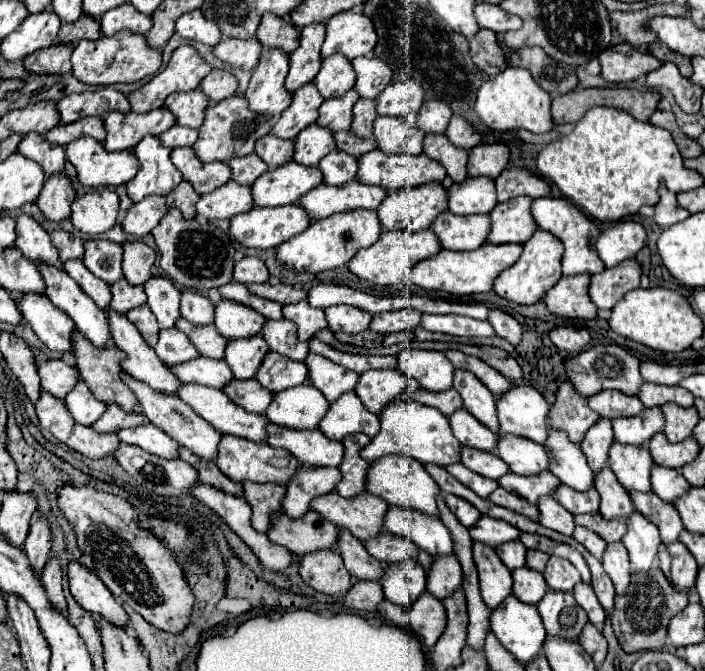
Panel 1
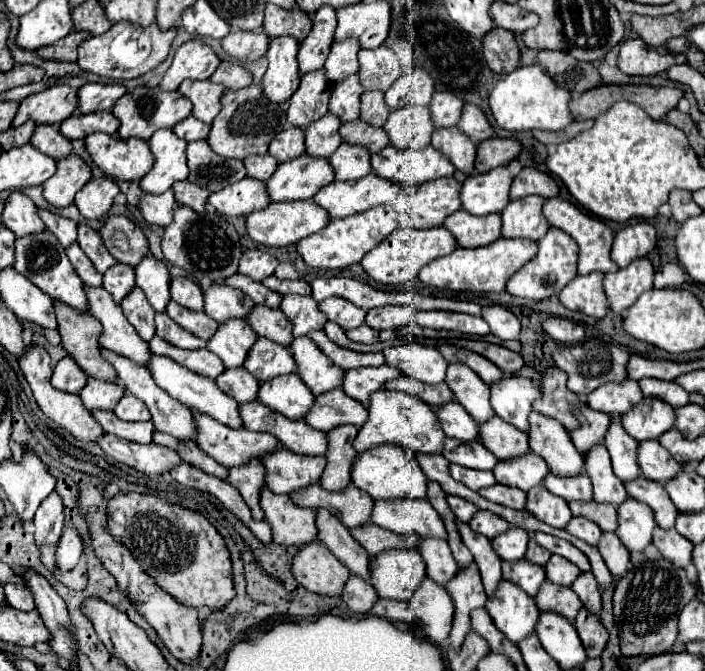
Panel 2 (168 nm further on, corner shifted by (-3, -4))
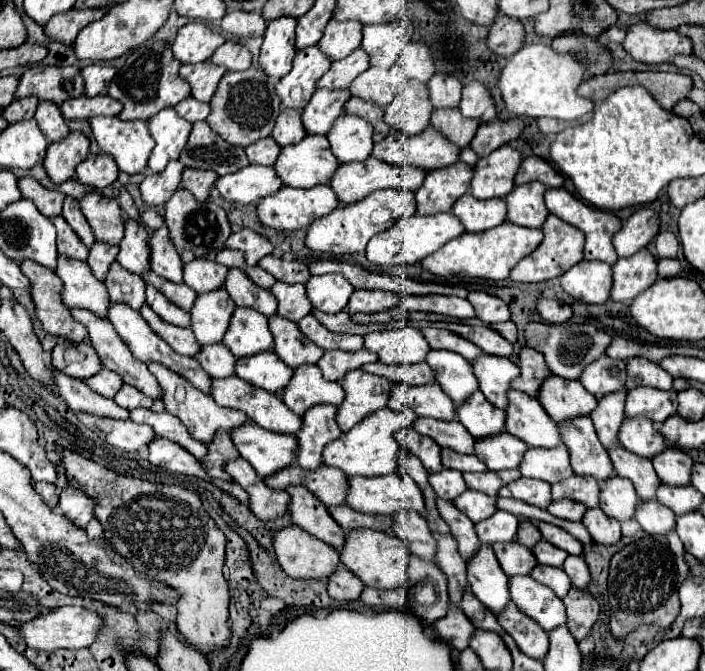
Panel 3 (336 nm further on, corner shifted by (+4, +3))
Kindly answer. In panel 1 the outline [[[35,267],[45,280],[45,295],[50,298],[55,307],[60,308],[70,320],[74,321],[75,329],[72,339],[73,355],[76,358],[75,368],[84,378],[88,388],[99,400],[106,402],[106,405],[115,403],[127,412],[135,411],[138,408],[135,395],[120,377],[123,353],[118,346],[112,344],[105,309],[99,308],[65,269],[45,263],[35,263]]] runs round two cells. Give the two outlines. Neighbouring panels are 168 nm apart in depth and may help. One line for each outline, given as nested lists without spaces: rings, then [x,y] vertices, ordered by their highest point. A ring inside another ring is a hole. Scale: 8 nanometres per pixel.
[[[35,263],[35,267],[41,273],[42,279],[45,280],[45,295],[50,298],[51,303],[55,304],[55,307],[60,308],[67,314],[70,320],[74,321],[75,329],[83,336],[86,336],[90,343],[98,347],[111,345],[110,328],[108,327],[108,317],[105,309],[99,308],[65,269],[53,267],[45,263]]]
[[[74,329],[72,339],[73,355],[74,358],[76,358],[75,368],[78,370],[78,373],[80,373],[80,376],[84,378],[83,380],[91,392],[93,392],[99,400],[106,402],[106,405],[115,403],[118,404],[118,407],[122,407],[122,409],[127,412],[135,411],[138,408],[135,395],[120,377],[122,373],[121,360],[123,360],[123,353],[120,348],[113,344],[98,347],[90,343],[90,340],[77,331],[77,329]]]

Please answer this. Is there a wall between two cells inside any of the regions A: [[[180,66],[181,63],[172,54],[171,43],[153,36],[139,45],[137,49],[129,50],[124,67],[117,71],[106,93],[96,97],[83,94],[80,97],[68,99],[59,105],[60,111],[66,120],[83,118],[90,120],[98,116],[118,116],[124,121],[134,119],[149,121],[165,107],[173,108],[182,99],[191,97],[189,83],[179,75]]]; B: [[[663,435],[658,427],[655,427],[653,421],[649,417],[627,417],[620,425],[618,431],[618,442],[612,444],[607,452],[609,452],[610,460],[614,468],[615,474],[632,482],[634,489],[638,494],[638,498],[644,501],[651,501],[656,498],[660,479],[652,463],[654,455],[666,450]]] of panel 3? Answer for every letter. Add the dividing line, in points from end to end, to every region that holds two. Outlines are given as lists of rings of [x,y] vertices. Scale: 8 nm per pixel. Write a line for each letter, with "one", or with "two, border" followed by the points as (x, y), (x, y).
A: two, border (105, 93), (115, 98), (122, 105), (118, 115)
B: two, border (618, 442), (628, 450), (645, 456), (650, 460)

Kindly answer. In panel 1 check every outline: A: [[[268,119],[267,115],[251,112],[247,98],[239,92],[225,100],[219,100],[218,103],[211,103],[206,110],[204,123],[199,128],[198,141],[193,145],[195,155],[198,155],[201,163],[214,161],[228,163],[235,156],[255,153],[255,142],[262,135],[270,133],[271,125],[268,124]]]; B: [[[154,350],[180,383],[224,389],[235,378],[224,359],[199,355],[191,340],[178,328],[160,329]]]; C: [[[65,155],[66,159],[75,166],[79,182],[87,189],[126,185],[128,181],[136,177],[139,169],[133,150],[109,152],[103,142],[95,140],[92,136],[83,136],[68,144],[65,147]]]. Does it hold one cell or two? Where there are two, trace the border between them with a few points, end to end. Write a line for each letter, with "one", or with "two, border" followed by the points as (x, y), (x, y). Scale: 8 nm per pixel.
A: one
B: two, border (199, 355), (184, 362), (169, 367)
C: one

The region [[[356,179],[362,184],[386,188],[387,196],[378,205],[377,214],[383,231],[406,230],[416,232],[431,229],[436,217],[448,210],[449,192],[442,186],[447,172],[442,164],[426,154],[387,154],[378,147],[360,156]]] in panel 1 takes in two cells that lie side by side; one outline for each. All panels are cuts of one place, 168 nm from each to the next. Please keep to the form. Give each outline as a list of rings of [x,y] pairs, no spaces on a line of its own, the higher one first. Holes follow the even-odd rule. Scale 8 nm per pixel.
[[[377,147],[366,153],[366,155],[360,156],[358,162],[359,170],[356,179],[362,184],[386,188],[388,194],[401,191],[404,188],[418,187],[420,184],[442,182],[447,176],[442,164],[423,153],[418,155],[387,154],[386,152],[381,152]]]
[[[442,182],[420,184],[418,187],[404,188],[401,191],[387,194],[378,205],[377,214],[383,231],[406,230],[416,232],[431,229],[436,217],[448,210],[449,192],[442,186]]]

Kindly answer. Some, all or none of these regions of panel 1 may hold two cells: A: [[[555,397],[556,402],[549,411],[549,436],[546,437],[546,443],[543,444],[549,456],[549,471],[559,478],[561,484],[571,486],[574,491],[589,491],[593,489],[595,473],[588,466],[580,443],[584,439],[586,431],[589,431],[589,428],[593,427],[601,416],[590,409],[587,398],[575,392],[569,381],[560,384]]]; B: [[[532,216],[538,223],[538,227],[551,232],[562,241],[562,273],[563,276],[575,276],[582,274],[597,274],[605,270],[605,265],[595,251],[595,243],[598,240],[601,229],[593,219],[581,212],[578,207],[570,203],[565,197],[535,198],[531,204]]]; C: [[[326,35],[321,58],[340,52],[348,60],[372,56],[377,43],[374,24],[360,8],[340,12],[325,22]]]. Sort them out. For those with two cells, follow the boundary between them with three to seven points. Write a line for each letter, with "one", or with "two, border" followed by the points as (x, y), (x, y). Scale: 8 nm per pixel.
A: two, border (549, 427), (561, 430), (572, 442), (579, 445)
B: one
C: one

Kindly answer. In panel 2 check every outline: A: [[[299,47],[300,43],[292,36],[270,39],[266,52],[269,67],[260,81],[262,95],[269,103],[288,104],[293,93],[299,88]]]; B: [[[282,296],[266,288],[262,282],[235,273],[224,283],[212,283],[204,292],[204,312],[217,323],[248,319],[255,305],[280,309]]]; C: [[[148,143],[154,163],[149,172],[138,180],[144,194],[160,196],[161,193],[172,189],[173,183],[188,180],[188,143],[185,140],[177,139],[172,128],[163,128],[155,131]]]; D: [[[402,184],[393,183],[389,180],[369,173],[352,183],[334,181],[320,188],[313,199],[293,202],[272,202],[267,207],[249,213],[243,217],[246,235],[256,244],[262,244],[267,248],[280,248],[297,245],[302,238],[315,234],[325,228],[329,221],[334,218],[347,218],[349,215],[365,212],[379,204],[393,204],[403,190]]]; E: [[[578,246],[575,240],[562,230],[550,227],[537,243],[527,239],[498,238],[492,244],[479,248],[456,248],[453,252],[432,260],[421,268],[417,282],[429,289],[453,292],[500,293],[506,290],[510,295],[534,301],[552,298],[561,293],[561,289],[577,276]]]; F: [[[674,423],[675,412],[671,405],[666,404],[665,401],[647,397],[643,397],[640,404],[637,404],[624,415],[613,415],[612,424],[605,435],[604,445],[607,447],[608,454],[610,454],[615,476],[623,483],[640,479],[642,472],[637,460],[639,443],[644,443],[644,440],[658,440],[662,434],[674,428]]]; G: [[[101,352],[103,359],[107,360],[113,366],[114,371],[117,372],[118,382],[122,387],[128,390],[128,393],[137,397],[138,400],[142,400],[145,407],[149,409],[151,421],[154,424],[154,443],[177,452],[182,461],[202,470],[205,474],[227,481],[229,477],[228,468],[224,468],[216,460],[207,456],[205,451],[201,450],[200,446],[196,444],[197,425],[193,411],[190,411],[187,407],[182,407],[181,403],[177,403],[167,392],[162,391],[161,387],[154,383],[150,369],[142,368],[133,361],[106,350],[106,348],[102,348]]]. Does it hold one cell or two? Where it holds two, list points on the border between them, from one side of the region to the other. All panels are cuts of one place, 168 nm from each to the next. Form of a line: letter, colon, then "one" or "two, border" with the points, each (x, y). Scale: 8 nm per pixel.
A: one
B: two, border (223, 283), (242, 291), (256, 304)
C: one
D: two, border (312, 199), (314, 203), (326, 211), (331, 219)
E: two, border (536, 243), (536, 252), (505, 283), (506, 289)
F: two, border (622, 415), (620, 420), (621, 426), (638, 443)
G: two, border (154, 431), (158, 430), (169, 433), (178, 439), (195, 441)

